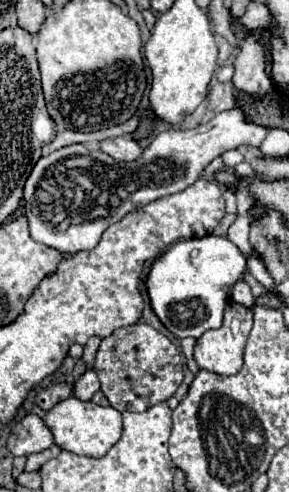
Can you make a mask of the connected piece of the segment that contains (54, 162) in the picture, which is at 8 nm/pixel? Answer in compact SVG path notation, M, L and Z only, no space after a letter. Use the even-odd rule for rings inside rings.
M232 108L194 130L166 130L158 134L134 162L118 162L102 150L90 150L84 144L60 148L42 156L26 180L24 210L30 220L30 234L36 242L70 256L92 250L100 242L102 232L122 220L132 208L186 190L214 158L242 144L258 148L266 134L266 128L246 122L240 108ZM76 174L80 174L80 186L76 186Z

